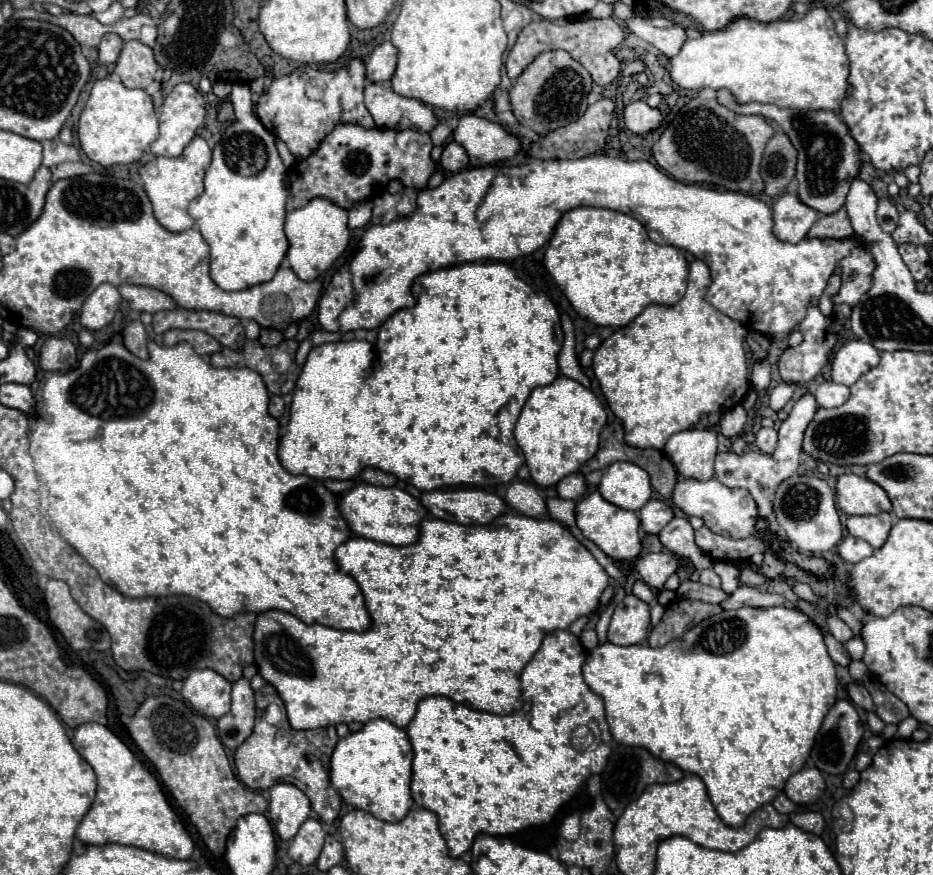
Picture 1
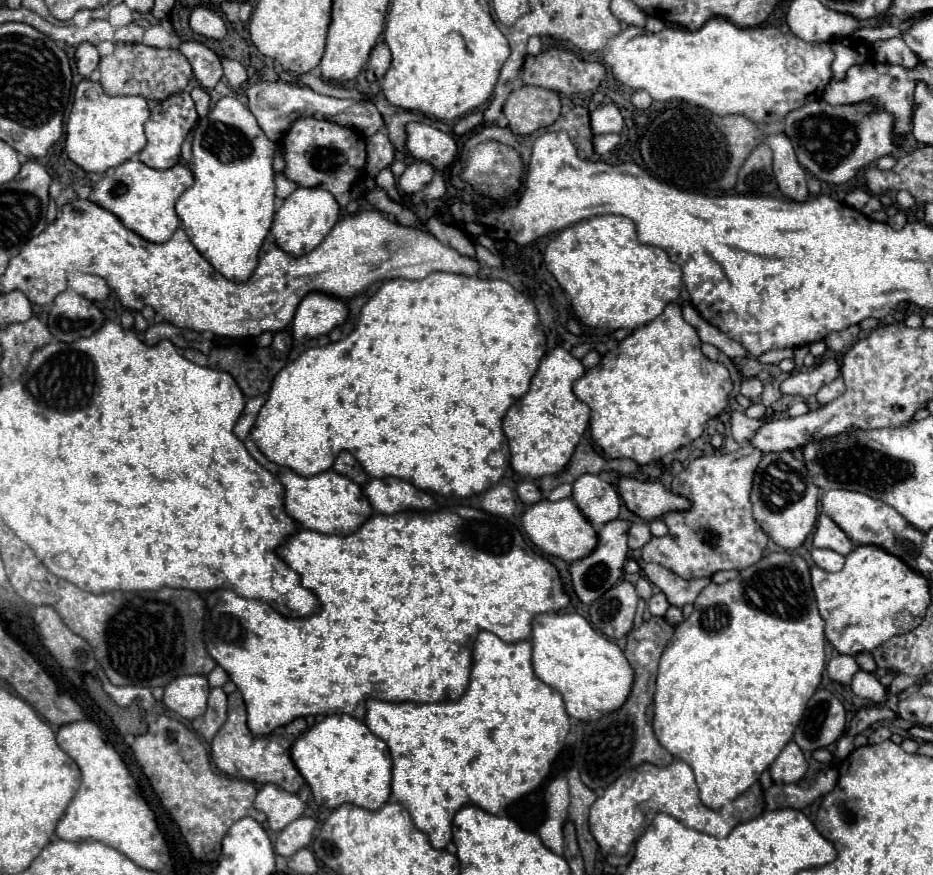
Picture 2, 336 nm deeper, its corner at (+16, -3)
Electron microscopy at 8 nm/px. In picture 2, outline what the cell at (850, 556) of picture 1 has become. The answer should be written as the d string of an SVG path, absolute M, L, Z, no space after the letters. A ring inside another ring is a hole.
M812 549L812 561L824 571L840 571L844 567L844 555L832 549Z

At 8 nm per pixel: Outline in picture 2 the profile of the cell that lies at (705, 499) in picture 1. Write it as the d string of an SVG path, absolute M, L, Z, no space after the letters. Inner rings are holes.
M622 477L616 485L624 505L644 521L658 519L668 511L690 509L686 497L674 495L662 487L660 481L638 481L632 477Z

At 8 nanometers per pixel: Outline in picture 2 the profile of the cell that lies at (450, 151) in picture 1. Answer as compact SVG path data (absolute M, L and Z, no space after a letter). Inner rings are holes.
M416 161L416 163L408 165L406 171L400 175L398 187L400 187L402 193L414 195L414 193L422 191L432 181L432 175L434 175L434 169L432 169L430 163Z

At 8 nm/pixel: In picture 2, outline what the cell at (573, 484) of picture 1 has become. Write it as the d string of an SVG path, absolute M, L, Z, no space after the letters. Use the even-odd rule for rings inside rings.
M530 481L518 483L516 493L518 493L518 497L520 497L520 501L522 501L524 505L532 505L532 503L538 503L538 501L542 499L542 493L540 493L538 485L536 485L536 483L530 483Z

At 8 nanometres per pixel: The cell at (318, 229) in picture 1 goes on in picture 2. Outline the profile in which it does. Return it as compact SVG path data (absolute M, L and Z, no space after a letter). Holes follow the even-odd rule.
M298 187L292 195L284 199L282 207L276 211L274 223L272 223L272 235L280 249L284 249L290 255L300 257L324 241L328 231L336 225L338 217L340 217L340 205L336 203L330 191L324 191L318 187L316 189Z

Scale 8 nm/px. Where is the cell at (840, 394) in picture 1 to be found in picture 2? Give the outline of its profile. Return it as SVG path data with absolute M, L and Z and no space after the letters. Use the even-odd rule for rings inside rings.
M836 377L832 383L824 385L824 387L816 393L816 399L818 399L820 405L826 405L826 403L830 403L832 399L836 399L836 397L842 395L842 393L844 393L844 381L842 381L842 377Z

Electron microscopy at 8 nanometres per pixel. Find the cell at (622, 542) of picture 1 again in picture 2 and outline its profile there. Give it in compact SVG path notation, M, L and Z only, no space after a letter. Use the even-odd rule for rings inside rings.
M571 497L562 499L562 501L540 501L534 503L532 507L528 507L522 517L522 527L530 541L538 550L542 550L545 555L552 555L552 557L560 557L568 563L582 559L584 555L590 555L598 543L598 535L592 529L592 525L588 523L588 519L580 513L580 509L576 507L576 503L572 501Z

